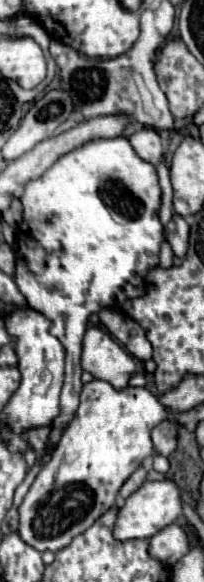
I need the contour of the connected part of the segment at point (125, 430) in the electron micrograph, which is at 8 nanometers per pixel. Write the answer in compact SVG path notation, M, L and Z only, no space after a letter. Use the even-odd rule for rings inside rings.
M103 380L83 384L75 418L63 430L51 462L41 468L19 506L17 532L21 540L39 552L57 552L85 532L115 504L121 484L135 472L139 462L153 454L149 432L165 420L165 416L165 408L147 388L115 390Z

